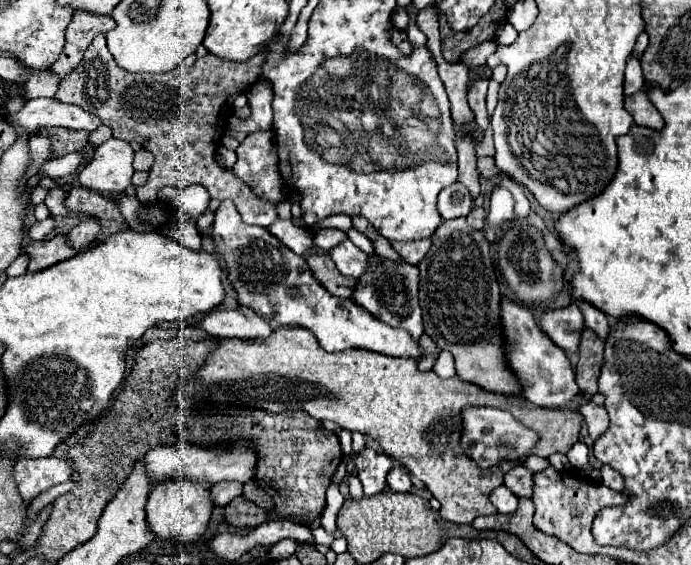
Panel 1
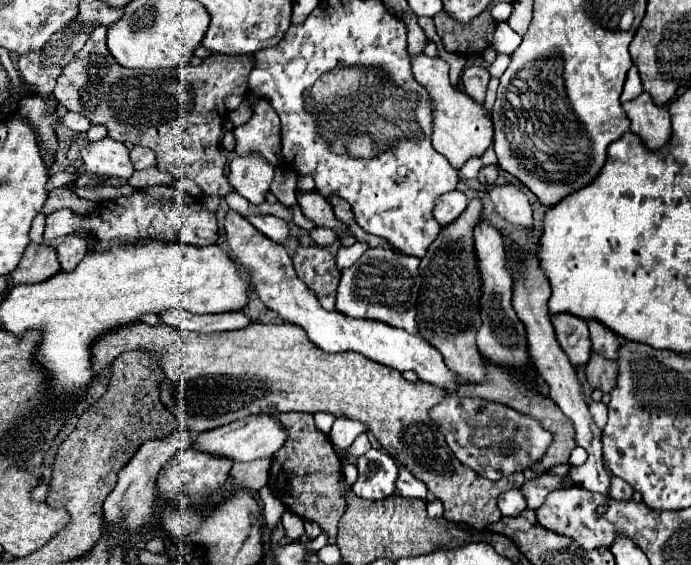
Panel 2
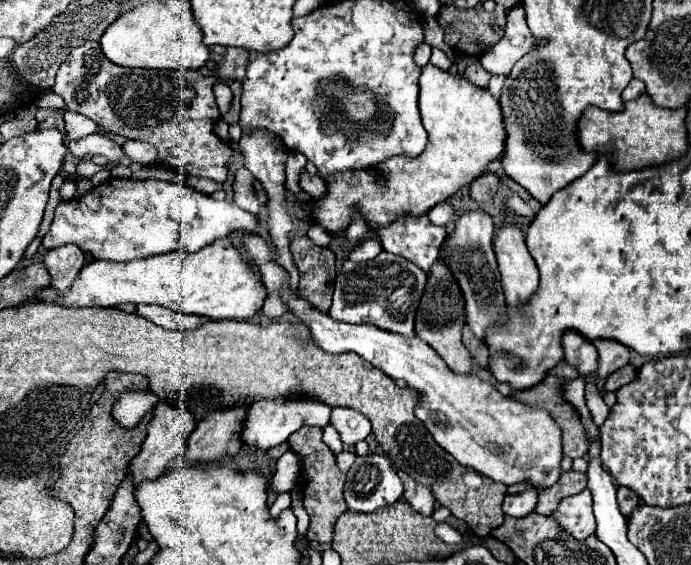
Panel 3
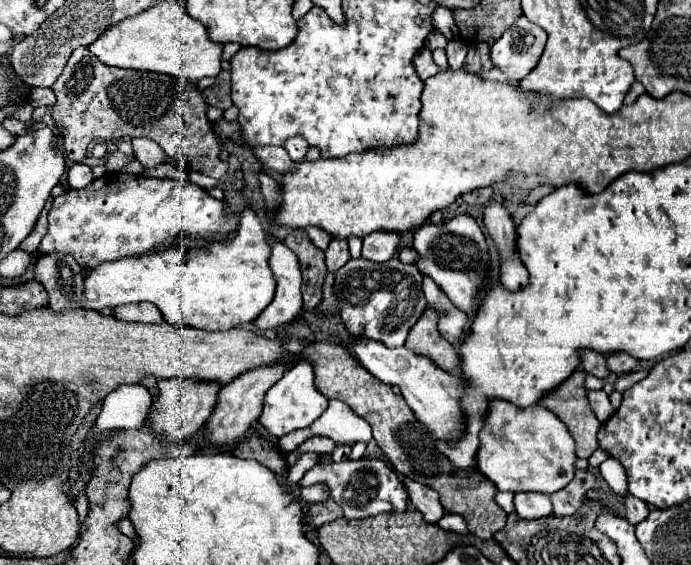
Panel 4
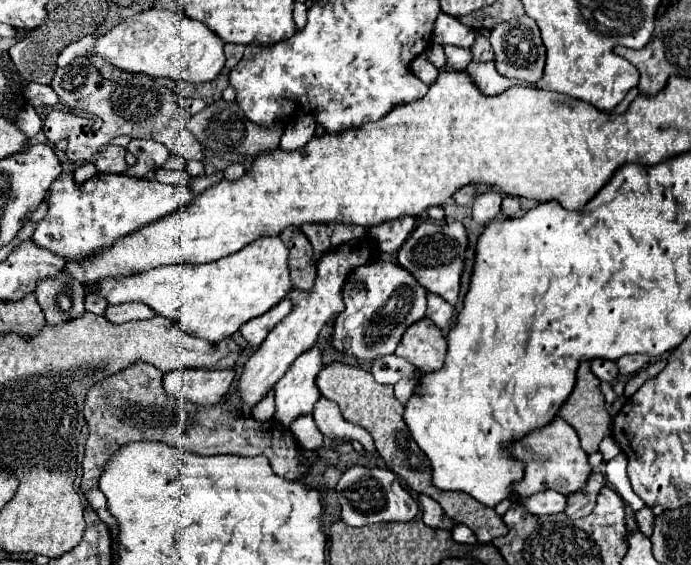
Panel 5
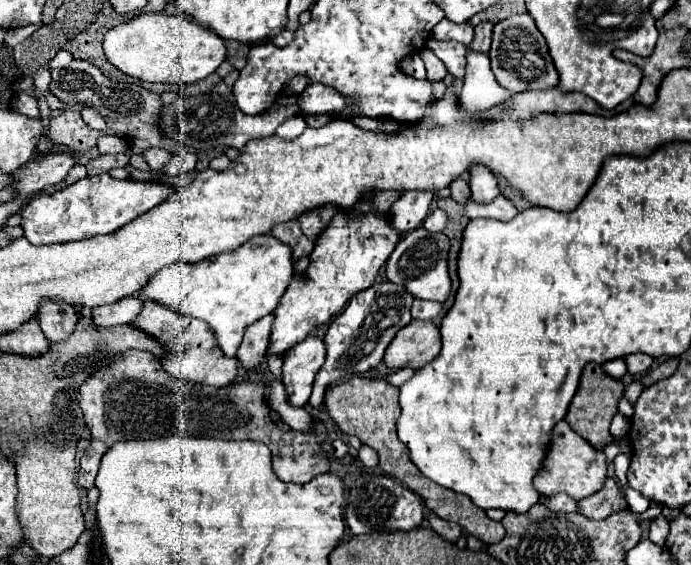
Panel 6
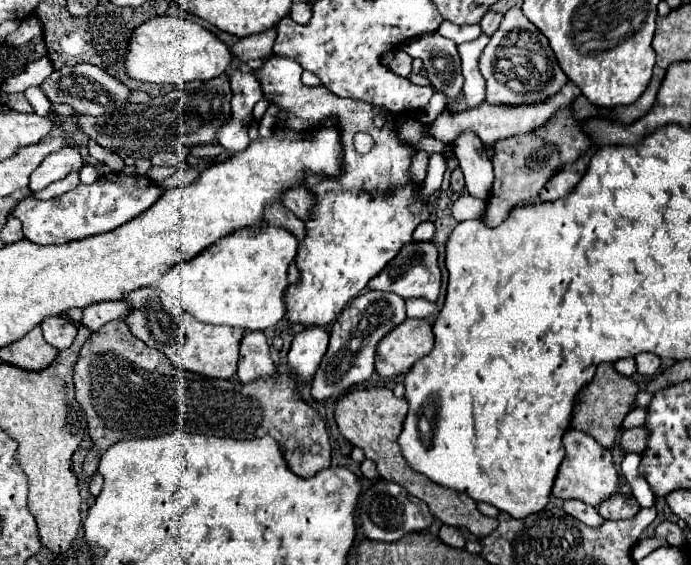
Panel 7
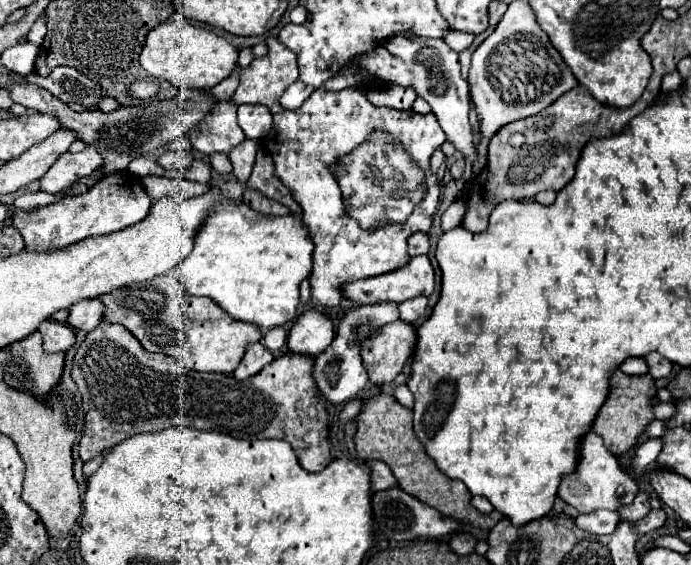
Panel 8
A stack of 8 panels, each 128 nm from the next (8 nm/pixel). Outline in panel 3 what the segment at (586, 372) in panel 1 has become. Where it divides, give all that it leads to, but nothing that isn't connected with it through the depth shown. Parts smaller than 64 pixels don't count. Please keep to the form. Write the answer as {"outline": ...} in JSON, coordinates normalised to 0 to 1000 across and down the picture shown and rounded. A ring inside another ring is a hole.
{"outline":[[[909,644],[909,648],[891,655],[889,662],[883,662],[883,669],[877,673],[874,687],[877,687],[877,694],[891,694],[894,687],[900,687],[900,683],[909,680],[909,676],[915,676],[918,669],[920,669],[920,651]]]}

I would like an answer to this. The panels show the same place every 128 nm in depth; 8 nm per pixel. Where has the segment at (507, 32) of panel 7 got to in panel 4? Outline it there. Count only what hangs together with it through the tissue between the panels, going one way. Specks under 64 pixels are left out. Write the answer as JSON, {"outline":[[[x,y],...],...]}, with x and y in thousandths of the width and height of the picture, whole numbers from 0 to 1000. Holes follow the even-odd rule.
{"outline":[[[753,28],[741,50],[750,64],[721,67],[709,81],[709,103],[718,120],[735,131],[735,138],[755,142],[767,124],[773,124],[773,113],[779,113],[790,78],[790,57],[761,28]]]}

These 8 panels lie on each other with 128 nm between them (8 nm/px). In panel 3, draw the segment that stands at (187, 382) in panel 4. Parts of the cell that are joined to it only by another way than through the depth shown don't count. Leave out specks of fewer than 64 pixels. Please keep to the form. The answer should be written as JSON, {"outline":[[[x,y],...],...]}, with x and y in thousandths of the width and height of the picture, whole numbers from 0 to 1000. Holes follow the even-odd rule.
{"outline":[[[229,712],[226,722],[223,722],[223,736],[217,743],[217,754],[214,754],[205,796],[191,814],[191,821],[185,828],[191,835],[191,842],[194,842],[194,857],[200,857],[205,850],[220,850],[220,846],[234,842],[240,835],[243,821],[266,800],[269,782],[272,782],[275,768],[281,765],[281,758],[284,758],[281,733],[272,733],[269,726],[258,726],[255,719],[246,719],[240,712]]]}

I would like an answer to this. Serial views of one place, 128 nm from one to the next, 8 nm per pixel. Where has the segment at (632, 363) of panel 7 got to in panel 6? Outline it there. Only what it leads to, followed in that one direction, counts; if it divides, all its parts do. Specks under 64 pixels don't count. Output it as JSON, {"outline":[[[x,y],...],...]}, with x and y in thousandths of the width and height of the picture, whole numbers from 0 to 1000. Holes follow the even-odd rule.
{"outline":[[[891,634],[891,637],[874,641],[871,651],[877,655],[877,662],[883,662],[886,669],[894,669],[894,673],[909,658],[909,655],[906,655],[906,641],[903,641],[903,634]]]}

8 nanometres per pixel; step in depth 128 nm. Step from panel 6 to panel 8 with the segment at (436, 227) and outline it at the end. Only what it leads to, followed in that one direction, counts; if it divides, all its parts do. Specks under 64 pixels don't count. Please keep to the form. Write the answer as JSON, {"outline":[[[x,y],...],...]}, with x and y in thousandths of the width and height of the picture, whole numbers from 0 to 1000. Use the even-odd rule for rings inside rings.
{"outline":[[[599,414],[599,421],[590,425],[590,439],[593,439],[593,453],[619,450],[622,441],[621,419],[616,414]]]}

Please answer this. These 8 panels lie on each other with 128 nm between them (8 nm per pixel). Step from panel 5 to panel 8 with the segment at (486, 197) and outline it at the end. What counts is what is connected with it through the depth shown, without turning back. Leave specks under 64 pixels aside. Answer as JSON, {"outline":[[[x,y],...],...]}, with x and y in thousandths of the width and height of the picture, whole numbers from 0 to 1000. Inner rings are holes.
{"outline":[[[590,57],[570,60],[556,74],[556,81],[547,81],[527,99],[512,103],[504,117],[498,117],[489,135],[478,138],[469,156],[472,159],[495,159],[515,149],[527,149],[530,138],[547,138],[553,145],[564,145],[573,152],[596,152],[608,173],[614,173],[622,188],[628,205],[634,209],[634,219],[640,223],[643,237],[651,251],[657,251],[660,265],[666,265],[680,290],[689,280],[689,258],[683,251],[683,227],[677,219],[677,195],[680,195],[680,170],[677,170],[677,145],[666,135],[666,110],[663,96],[645,81],[643,71],[628,67],[608,67]],[[515,120],[515,124],[509,124]],[[631,135],[640,135],[643,142],[634,142]]]}

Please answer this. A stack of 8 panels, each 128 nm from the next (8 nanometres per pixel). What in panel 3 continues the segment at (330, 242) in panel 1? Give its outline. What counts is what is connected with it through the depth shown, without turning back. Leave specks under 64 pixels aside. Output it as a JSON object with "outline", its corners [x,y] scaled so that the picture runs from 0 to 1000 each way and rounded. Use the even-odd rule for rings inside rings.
{"outline":[[[452,396],[452,400],[449,400],[446,421],[449,421],[452,428],[457,428],[460,435],[475,435],[478,425],[480,425],[480,418],[478,418],[466,400],[460,400],[460,396]]]}

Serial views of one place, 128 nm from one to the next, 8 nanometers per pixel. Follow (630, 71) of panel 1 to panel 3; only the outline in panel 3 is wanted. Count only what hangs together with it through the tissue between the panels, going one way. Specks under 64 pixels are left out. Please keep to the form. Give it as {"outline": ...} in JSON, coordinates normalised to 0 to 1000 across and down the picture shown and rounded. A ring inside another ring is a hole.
{"outline":[[[915,142],[909,152],[906,152],[906,159],[900,163],[900,177],[903,181],[909,181],[909,177],[918,177],[918,173],[923,173],[926,166],[932,166],[935,159],[932,159],[932,149],[926,145],[926,142]]]}

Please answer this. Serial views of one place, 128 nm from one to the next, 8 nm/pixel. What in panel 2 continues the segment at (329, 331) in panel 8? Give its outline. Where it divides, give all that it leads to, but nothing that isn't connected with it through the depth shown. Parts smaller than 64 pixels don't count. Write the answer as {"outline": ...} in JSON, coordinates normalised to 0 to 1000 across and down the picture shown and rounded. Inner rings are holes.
{"outline":[[[460,729],[460,733],[454,733],[454,743],[457,743],[460,761],[466,761],[469,768],[475,768],[475,765],[478,765],[478,758],[480,758],[483,736],[480,736],[480,733],[469,733],[469,729]],[[368,733],[368,736],[356,736],[350,743],[333,747],[321,758],[292,765],[281,782],[281,793],[292,796],[292,800],[313,804],[313,807],[336,811],[339,818],[365,818],[365,814],[373,814],[373,811],[397,807],[397,800],[411,782],[414,782],[414,758],[394,733]]]}

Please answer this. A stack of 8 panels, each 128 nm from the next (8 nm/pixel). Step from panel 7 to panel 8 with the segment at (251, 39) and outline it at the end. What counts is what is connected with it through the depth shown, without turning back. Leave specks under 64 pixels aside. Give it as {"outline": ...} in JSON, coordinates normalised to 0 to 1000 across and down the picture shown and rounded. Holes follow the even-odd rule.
{"outline":[[[339,124],[336,135],[327,138],[324,145],[318,145],[315,152],[304,156],[304,166],[310,170],[313,181],[318,181],[318,177],[330,177],[342,156],[344,156],[344,124]]]}

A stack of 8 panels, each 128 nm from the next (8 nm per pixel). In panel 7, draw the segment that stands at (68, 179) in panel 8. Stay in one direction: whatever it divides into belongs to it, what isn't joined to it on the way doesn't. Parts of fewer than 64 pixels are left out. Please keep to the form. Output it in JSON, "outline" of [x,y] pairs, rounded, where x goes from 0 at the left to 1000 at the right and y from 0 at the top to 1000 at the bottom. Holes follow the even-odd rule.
{"outline":[[[90,262],[78,273],[72,273],[43,312],[43,333],[49,340],[64,336],[67,329],[72,329],[75,322],[84,322],[90,315],[96,315],[101,304],[116,301],[122,294],[119,276],[113,269],[113,262]]]}

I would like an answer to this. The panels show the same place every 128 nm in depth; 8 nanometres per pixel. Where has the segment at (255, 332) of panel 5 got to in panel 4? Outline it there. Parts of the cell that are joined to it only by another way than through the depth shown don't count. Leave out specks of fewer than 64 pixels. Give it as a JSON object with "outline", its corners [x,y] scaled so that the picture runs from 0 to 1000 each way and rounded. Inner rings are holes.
{"outline":[[[394,414],[394,453],[391,453],[391,474],[399,492],[399,524],[388,538],[388,545],[368,566],[368,577],[373,584],[391,584],[405,573],[423,570],[431,552],[437,549],[437,488],[431,478],[431,457],[420,450],[417,435],[405,421],[397,421]]]}

